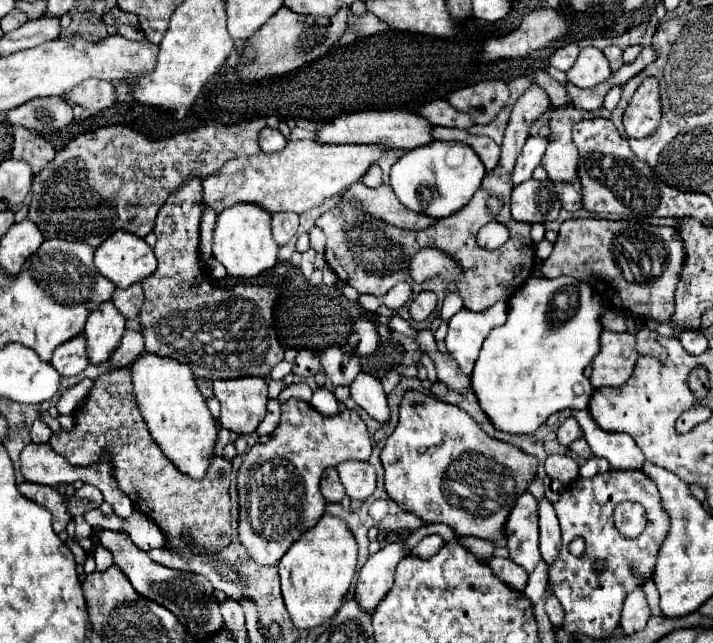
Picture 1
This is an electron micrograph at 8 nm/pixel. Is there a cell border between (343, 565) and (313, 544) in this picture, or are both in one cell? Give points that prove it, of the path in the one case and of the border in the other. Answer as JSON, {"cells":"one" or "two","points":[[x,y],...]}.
{"cells":"one","points":[[332,555]]}

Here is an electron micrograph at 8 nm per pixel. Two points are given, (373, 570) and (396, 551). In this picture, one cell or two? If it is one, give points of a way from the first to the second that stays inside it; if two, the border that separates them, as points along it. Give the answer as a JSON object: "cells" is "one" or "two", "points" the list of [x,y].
{"cells":"one","points":[[384,561]]}

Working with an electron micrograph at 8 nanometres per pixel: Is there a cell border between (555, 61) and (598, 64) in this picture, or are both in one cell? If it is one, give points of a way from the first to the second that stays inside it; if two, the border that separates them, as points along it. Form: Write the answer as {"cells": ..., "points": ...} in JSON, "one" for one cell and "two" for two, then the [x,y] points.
{"cells":"two","points":[[566,72],[568,72],[574,66],[574,63],[578,58],[580,49]]}

